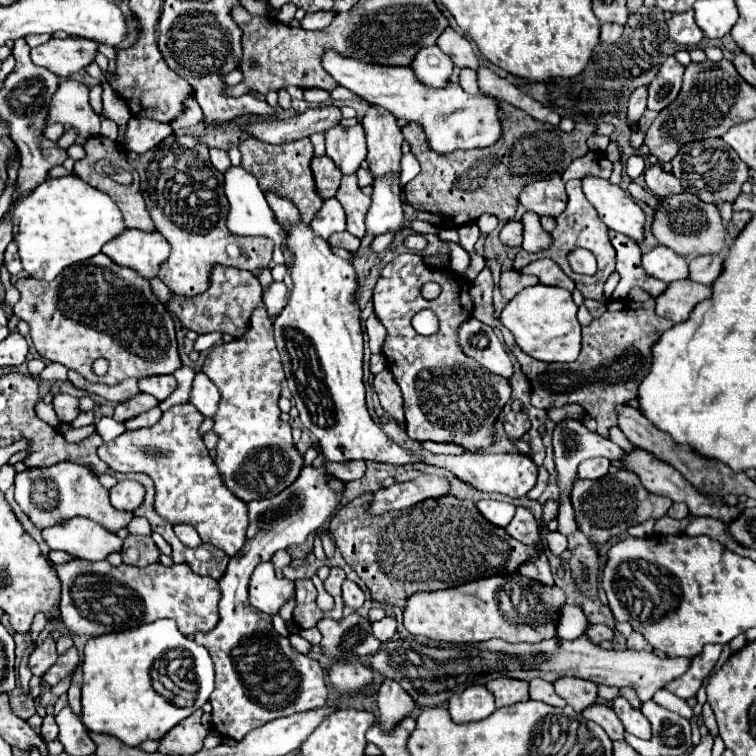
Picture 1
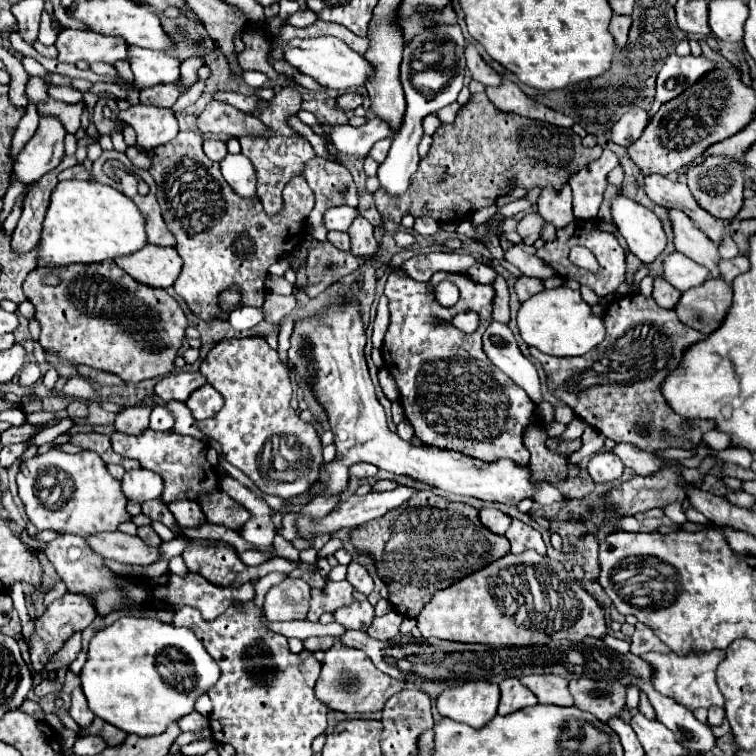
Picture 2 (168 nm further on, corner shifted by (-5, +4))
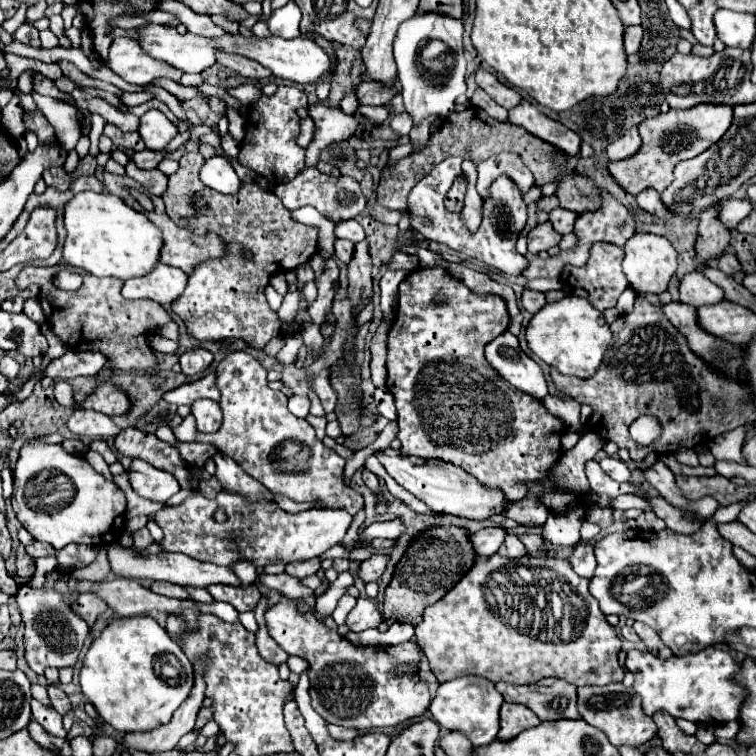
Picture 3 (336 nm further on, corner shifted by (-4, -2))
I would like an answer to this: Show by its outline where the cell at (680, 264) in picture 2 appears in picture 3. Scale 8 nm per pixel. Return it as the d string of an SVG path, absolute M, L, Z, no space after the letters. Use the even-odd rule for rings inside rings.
M701 271L685 273L679 281L679 299L687 305L711 305L725 299L721 287L711 283Z

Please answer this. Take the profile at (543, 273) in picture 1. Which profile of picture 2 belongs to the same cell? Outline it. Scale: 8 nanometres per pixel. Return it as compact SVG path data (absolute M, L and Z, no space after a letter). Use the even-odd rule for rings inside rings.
M512 245L512 247L504 253L504 259L506 259L508 263L516 265L516 267L518 267L524 275L528 275L528 277L548 279L548 277L554 277L554 275L556 275L556 271L554 271L548 263L544 263L542 259L538 259L538 257L526 253L526 251L522 251L518 245Z

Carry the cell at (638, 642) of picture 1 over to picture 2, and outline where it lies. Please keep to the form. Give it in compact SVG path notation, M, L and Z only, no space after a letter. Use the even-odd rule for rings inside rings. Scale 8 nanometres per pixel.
M636 623L636 631L634 631L634 635L632 635L630 651L636 653L636 655L648 653L648 651L670 653L670 647L664 645L664 643L654 635L654 631L652 631L648 625L644 625L644 623Z

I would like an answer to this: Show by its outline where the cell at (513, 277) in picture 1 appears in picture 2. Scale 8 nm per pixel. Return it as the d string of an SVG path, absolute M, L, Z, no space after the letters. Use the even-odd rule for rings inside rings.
M520 277L516 279L516 293L518 293L518 299L520 301L526 301L530 299L532 295L544 291L544 283L536 277Z

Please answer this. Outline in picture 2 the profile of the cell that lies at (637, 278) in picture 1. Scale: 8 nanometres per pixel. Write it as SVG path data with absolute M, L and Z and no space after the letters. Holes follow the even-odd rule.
M660 277L654 279L654 299L656 299L656 303L660 307L674 309L676 303L678 303L678 299L680 299L680 295L682 293L676 287L672 287L666 279L660 279Z

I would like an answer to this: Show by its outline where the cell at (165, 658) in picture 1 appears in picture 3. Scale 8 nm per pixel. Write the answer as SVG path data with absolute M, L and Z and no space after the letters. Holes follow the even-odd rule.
M127 617L127 619L113 619L107 629L95 639L83 659L81 675L79 675L81 691L89 703L97 709L99 717L109 723L113 729L123 733L137 733L137 731L153 731L165 725L177 707L189 697L191 687L195 683L193 665L185 657L179 643L171 641L163 627L157 625L151 617Z

